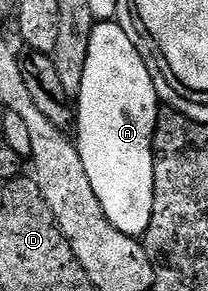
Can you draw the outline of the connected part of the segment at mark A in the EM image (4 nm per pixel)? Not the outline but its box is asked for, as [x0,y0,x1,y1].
[76,21,160,239]

